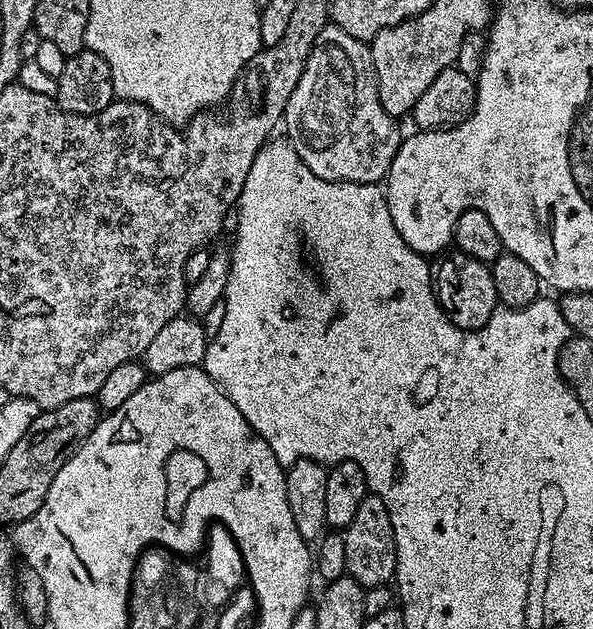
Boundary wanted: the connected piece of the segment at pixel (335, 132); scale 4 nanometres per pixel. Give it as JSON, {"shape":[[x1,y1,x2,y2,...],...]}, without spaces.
{"shape":[[327,26,316,34,316,42,308,54,304,74,288,98,284,117,285,135,300,154,304,166,316,178,378,184,390,172,403,133,398,133,395,117,380,106,378,83,372,66,367,41,352,38,344,30]]}

